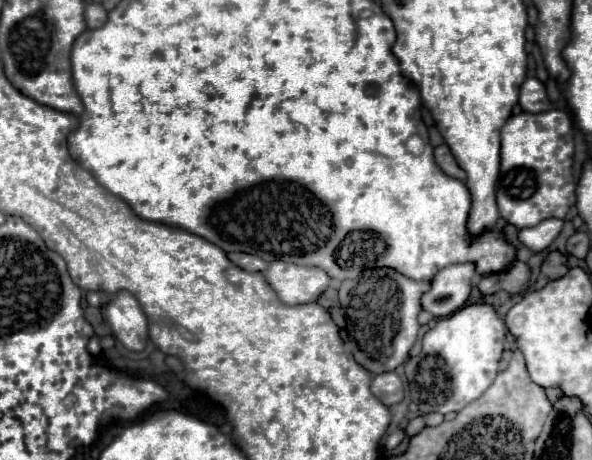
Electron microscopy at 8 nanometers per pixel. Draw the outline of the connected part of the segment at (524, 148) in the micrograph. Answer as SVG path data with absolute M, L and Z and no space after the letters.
M550 109L544 113L512 115L502 127L500 151L500 179L496 183L496 197L500 215L514 227L534 227L544 219L564 219L568 209L576 203L574 175L572 175L572 121L566 111Z

